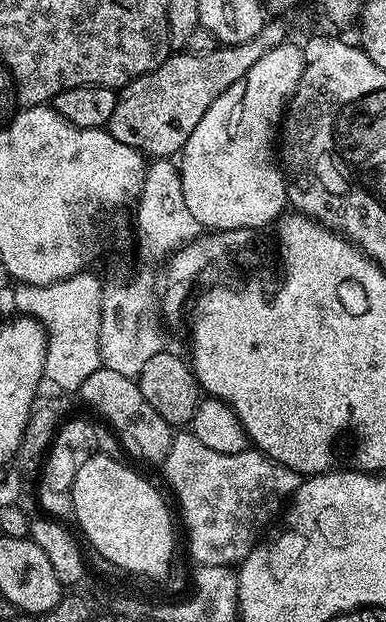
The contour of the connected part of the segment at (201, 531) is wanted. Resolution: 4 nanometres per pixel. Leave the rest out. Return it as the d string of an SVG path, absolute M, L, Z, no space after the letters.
M192 432L182 433L185 433L182 437L181 434L174 436L163 468L165 477L169 480L178 503L181 504L181 517L185 520L186 531L189 532L189 553L197 565L236 566L244 561L254 545L258 544L265 524L277 512L278 516L286 502L292 498L299 484L299 474L263 453L246 451L235 455L223 455L219 451L211 451L211 447L203 447L203 443L199 443L199 439L194 437Z

